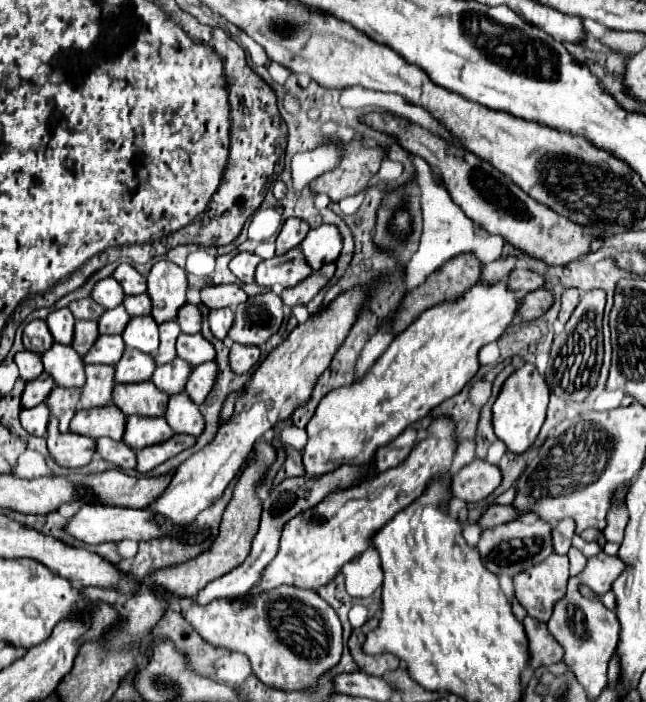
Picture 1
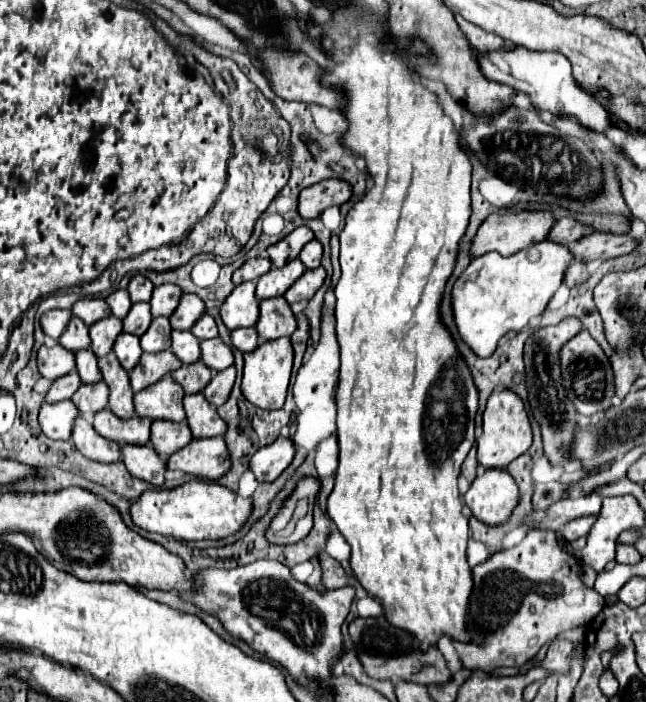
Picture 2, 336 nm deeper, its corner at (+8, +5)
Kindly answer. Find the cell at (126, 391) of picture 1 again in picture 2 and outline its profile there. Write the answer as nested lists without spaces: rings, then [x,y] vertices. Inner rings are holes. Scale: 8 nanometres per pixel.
[[[168,375],[146,387],[144,391],[134,395],[136,415],[150,419],[168,419],[168,421],[184,421],[184,389]]]

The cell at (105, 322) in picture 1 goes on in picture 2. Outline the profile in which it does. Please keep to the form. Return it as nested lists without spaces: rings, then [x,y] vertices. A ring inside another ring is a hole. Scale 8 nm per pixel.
[[[136,303],[132,305],[128,317],[124,319],[124,331],[132,335],[144,335],[152,323],[152,313],[150,313],[150,303]]]

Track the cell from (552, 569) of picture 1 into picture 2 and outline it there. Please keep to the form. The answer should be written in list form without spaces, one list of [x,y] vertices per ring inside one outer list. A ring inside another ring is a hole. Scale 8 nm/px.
[[[548,529],[530,531],[516,547],[494,553],[488,561],[472,567],[472,595],[468,605],[468,643],[452,641],[464,667],[492,671],[498,667],[520,667],[530,661],[538,649],[556,635],[586,625],[604,607],[604,597],[586,587],[580,579],[580,563],[574,555],[560,549],[556,535]]]

